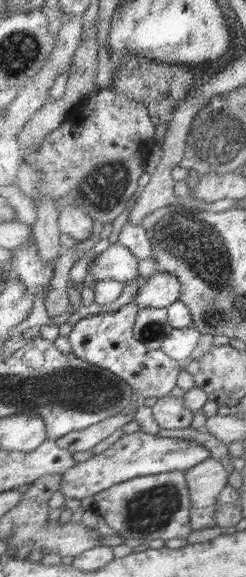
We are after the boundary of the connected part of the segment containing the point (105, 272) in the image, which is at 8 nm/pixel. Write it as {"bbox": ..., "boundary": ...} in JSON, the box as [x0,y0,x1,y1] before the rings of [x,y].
{"bbox":[91,242,141,281],"boundary":[[[115,242],[94,259],[91,273],[96,281],[136,281],[141,276],[139,260],[140,258],[130,248]]]}

